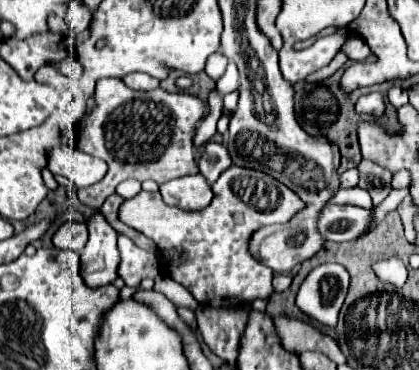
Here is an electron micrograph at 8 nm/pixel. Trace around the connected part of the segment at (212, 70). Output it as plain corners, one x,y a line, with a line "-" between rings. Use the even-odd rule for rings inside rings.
217,51
217,53
213,53
213,55
207,59
205,73
207,73
213,81
217,81
217,79
225,73
225,67
227,67
227,59
225,59
223,55
219,55
219,51

